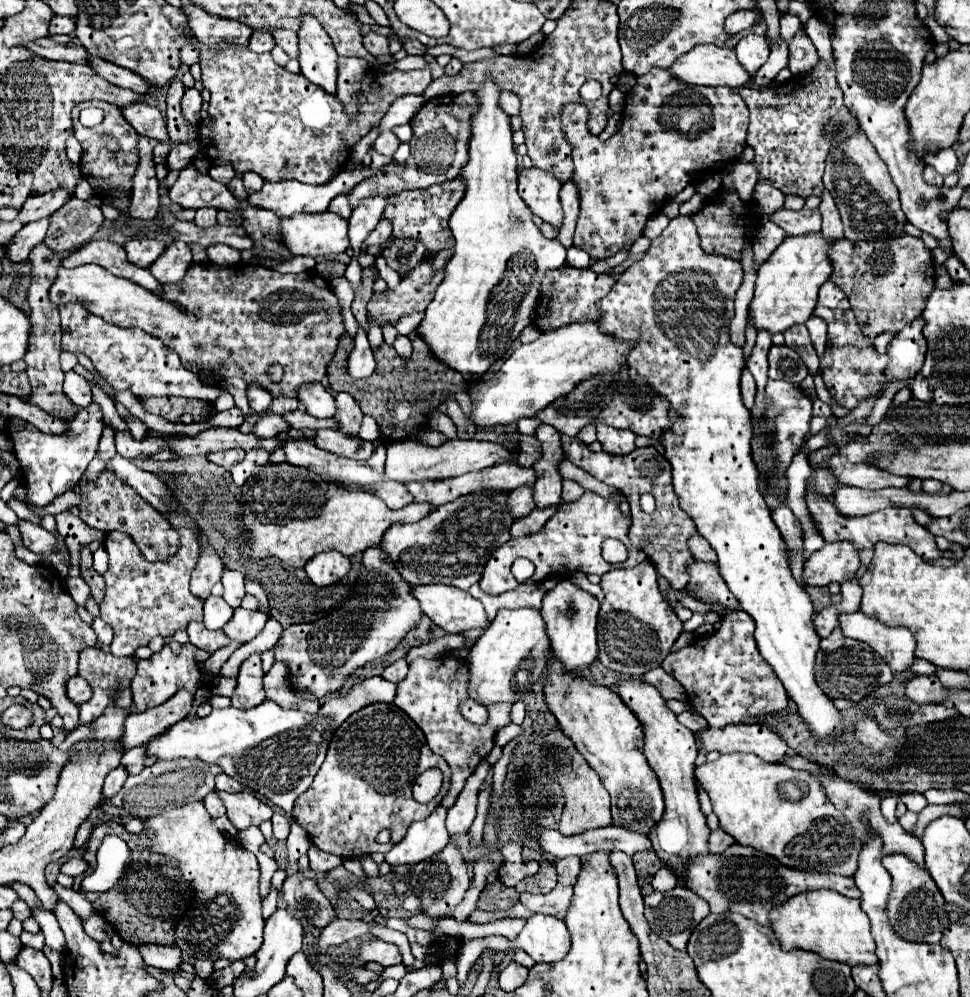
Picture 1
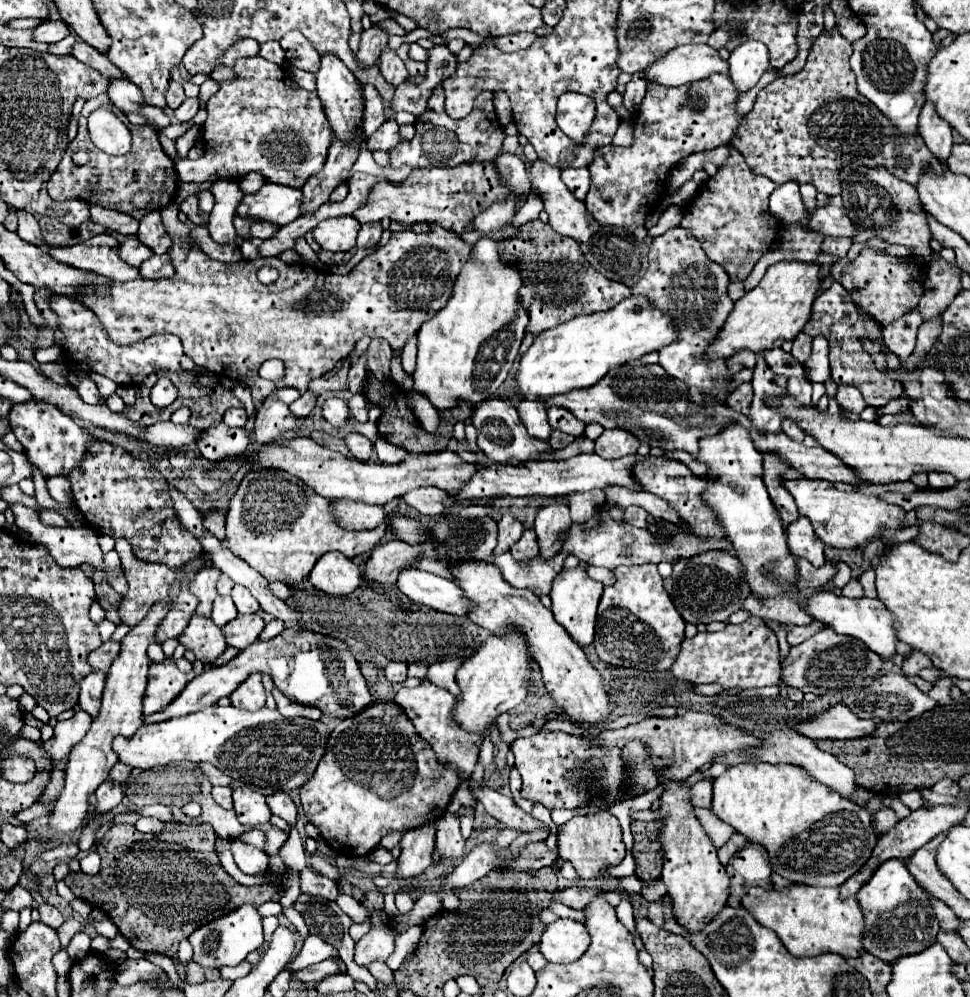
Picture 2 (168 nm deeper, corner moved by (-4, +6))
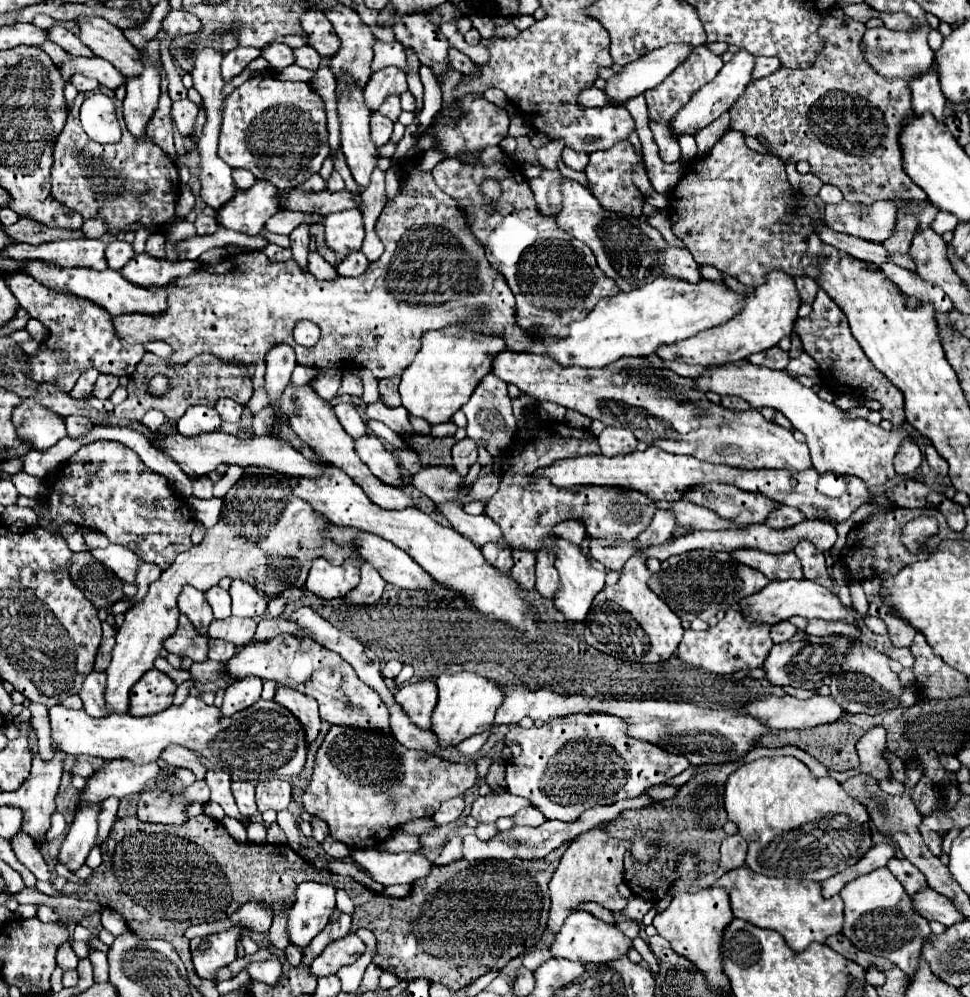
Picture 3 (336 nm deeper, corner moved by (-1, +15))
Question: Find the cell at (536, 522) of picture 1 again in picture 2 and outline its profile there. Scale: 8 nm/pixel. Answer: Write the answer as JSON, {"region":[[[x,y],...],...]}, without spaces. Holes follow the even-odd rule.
{"region":[[[524,530],[522,538],[512,546],[512,554],[516,560],[530,560],[538,556],[538,542],[536,542],[536,532],[534,530]]]}

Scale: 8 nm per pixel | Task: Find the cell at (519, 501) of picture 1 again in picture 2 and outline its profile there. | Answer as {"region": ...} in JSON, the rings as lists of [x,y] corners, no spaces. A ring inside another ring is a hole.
{"region":[[[502,514],[500,522],[498,522],[498,534],[500,534],[500,538],[498,538],[498,546],[496,546],[494,554],[500,554],[502,550],[510,548],[516,540],[520,540],[522,530],[524,528],[520,526],[520,520],[514,520],[512,514]]]}

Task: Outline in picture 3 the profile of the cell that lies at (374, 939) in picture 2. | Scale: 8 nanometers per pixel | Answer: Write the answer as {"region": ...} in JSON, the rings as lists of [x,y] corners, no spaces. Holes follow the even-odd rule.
{"region":[[[345,935],[337,941],[331,941],[327,949],[315,957],[311,963],[311,973],[317,977],[337,973],[345,965],[353,965],[361,953],[365,951],[365,943],[357,935]]]}

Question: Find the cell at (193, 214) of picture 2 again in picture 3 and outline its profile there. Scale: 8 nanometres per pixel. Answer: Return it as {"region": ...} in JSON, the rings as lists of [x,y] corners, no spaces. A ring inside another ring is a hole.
{"region":[[[197,215],[197,221],[195,221],[195,229],[197,229],[197,235],[213,235],[219,225],[213,217],[207,217],[207,215]]]}

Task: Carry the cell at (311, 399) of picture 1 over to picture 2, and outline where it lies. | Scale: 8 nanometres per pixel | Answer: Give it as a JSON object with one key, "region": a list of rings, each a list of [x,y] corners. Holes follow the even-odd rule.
{"region":[[[326,398],[322,404],[322,416],[332,424],[332,426],[344,426],[350,420],[350,410],[342,398]]]}

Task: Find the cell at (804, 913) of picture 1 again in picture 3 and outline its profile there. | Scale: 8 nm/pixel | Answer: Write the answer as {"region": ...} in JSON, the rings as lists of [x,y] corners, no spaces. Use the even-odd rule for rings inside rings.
{"region":[[[737,867],[713,885],[727,889],[731,911],[737,919],[747,919],[751,925],[773,929],[783,935],[787,945],[793,951],[805,951],[809,943],[825,943],[827,937],[841,933],[843,927],[843,901],[839,895],[831,899],[821,897],[821,885],[807,879],[789,879],[789,877],[765,877],[757,875],[749,867]]]}

